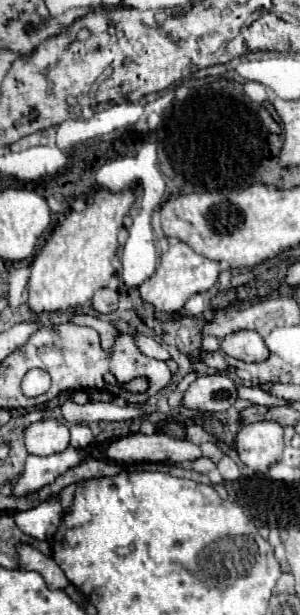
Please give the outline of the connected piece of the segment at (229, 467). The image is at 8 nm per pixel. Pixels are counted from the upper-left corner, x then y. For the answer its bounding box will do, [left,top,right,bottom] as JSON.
[218,455,240,481]

